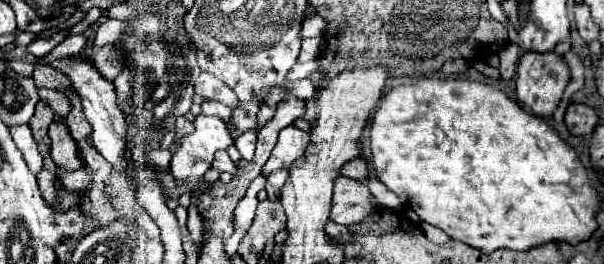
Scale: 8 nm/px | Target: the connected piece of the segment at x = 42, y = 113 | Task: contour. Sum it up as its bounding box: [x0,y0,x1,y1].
[30,101,56,149]

